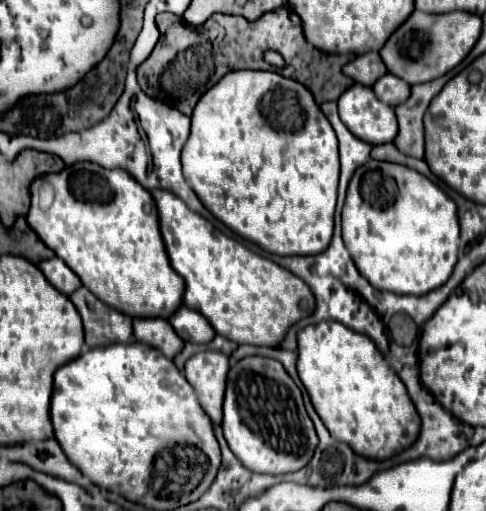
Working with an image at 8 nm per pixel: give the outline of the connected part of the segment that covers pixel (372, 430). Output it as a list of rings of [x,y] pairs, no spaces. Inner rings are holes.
[[[321,322],[317,326],[307,326],[305,330],[299,332],[297,354],[299,354],[299,362],[297,362],[299,378],[319,418],[323,420],[323,424],[327,426],[333,438],[349,442],[349,446],[357,454],[363,454],[363,458],[375,458],[375,460],[387,460],[395,456],[399,450],[407,450],[407,446],[411,446],[411,442],[419,438],[421,422],[407,394],[407,388],[403,386],[395,370],[389,368],[389,364],[379,354],[371,338],[355,330],[347,330],[347,326],[341,326],[339,322]]]

